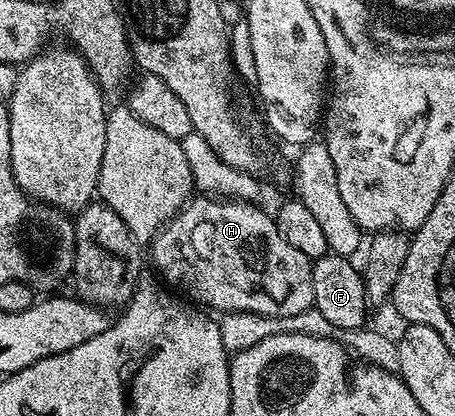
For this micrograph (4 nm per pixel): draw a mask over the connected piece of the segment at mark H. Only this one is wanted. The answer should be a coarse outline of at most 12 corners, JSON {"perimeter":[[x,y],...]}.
{"perimeter":[[192,197],[149,249],[208,311],[314,307],[312,259],[254,201]]}

